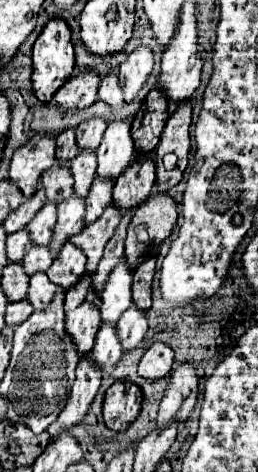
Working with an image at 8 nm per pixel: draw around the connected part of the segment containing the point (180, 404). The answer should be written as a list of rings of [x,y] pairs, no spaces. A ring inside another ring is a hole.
[[[175,363],[169,387],[163,393],[163,399],[159,403],[159,415],[157,415],[157,427],[165,427],[169,421],[185,421],[189,419],[191,409],[197,401],[199,391],[199,377],[193,363]]]

